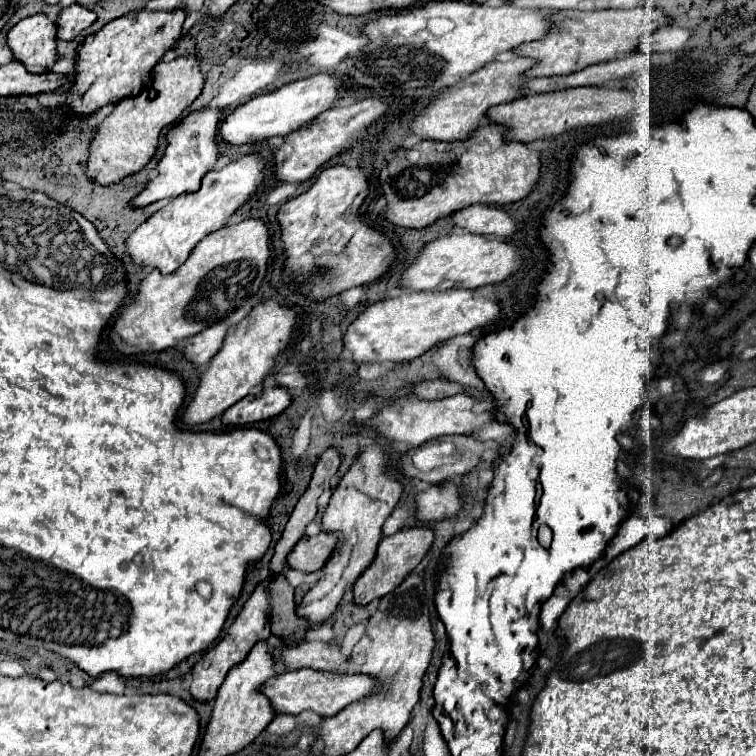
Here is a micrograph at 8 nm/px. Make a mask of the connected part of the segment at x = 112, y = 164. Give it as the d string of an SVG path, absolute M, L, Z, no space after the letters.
M182 56L172 62L158 62L152 70L150 84L134 98L124 98L112 110L112 114L98 126L86 162L88 178L98 184L118 184L122 178L140 172L158 146L162 128L176 122L182 112L198 98L204 86L204 74L200 72L200 60L194 56Z

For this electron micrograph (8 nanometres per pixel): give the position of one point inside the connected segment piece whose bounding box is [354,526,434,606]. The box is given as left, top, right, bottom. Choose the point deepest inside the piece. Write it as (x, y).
(396, 556)

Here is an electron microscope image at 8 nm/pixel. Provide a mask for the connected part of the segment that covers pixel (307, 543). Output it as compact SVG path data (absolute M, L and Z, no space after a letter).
M320 532L316 536L302 536L300 542L292 548L286 562L292 570L316 572L324 566L324 562L334 552L338 542L340 542L338 534L330 532Z

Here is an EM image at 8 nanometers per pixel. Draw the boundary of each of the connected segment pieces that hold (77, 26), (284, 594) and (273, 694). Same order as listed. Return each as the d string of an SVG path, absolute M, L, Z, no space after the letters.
M70 4L68 8L62 8L56 26L58 26L58 38L60 40L72 40L82 30L86 30L90 24L94 24L96 14L88 8L82 8L80 4Z
M276 574L270 580L268 586L270 596L270 628L274 636L280 636L282 640L290 642L302 642L304 634L308 630L308 622L300 616L296 616L296 604L294 604L294 588L288 584L284 574Z
M302 668L302 670L282 672L266 680L260 692L270 700L276 714L300 714L306 710L314 710L320 716L336 716L348 704L368 696L374 690L374 686L376 684L372 676L366 674L334 674L332 678L326 678L324 672Z

